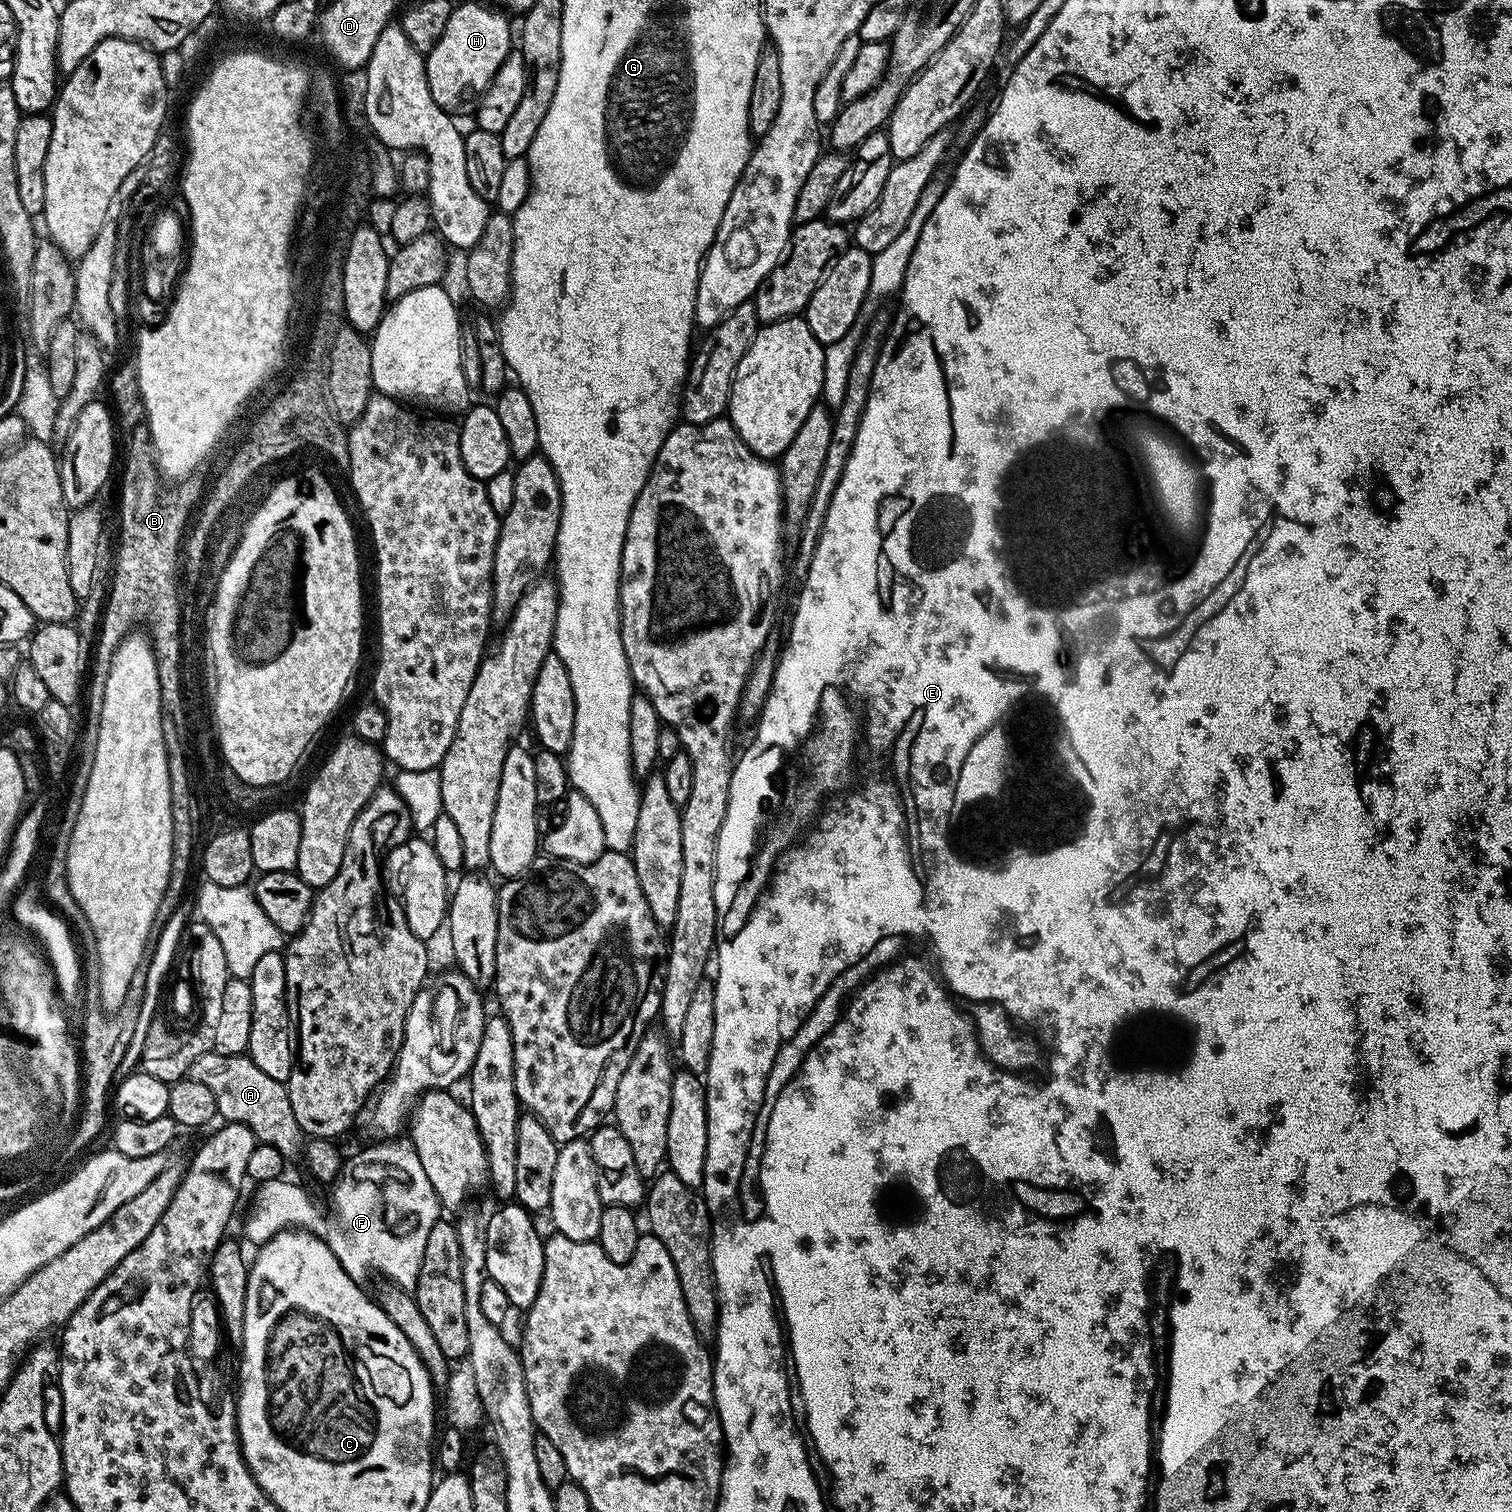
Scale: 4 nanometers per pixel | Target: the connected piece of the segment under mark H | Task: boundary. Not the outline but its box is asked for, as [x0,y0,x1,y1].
[426,4,514,113]

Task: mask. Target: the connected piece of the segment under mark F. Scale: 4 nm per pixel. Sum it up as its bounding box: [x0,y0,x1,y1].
[243,1138,442,1289]

